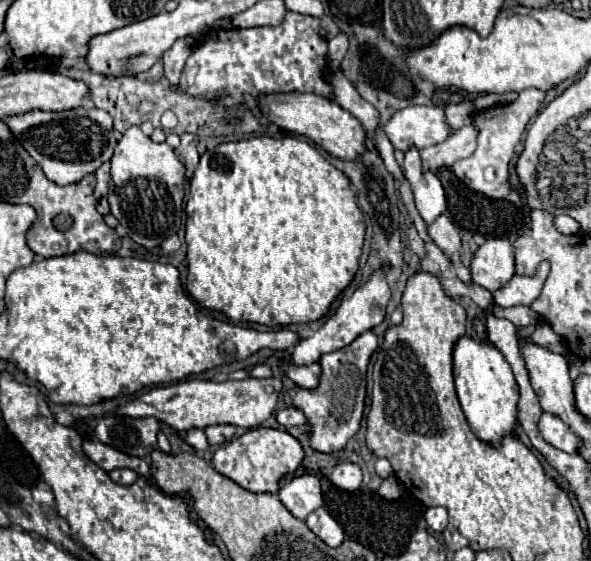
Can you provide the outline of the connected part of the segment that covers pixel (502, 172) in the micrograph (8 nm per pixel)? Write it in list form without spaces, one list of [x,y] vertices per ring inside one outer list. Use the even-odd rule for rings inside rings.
[[[526,89],[520,93],[520,97],[514,103],[502,105],[502,107],[492,107],[476,115],[474,125],[478,127],[478,147],[468,159],[460,159],[452,165],[454,173],[458,179],[462,179],[470,189],[492,197],[492,199],[506,199],[512,203],[518,203],[520,197],[508,187],[508,163],[514,155],[514,147],[520,141],[528,121],[532,115],[538,113],[540,103],[544,99],[544,91],[540,89]],[[468,179],[468,181],[466,181]]]

